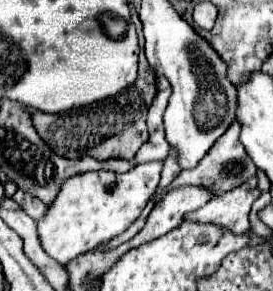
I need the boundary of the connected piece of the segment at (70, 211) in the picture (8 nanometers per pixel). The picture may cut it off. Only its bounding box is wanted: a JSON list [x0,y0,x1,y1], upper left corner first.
[36,162,162,264]

